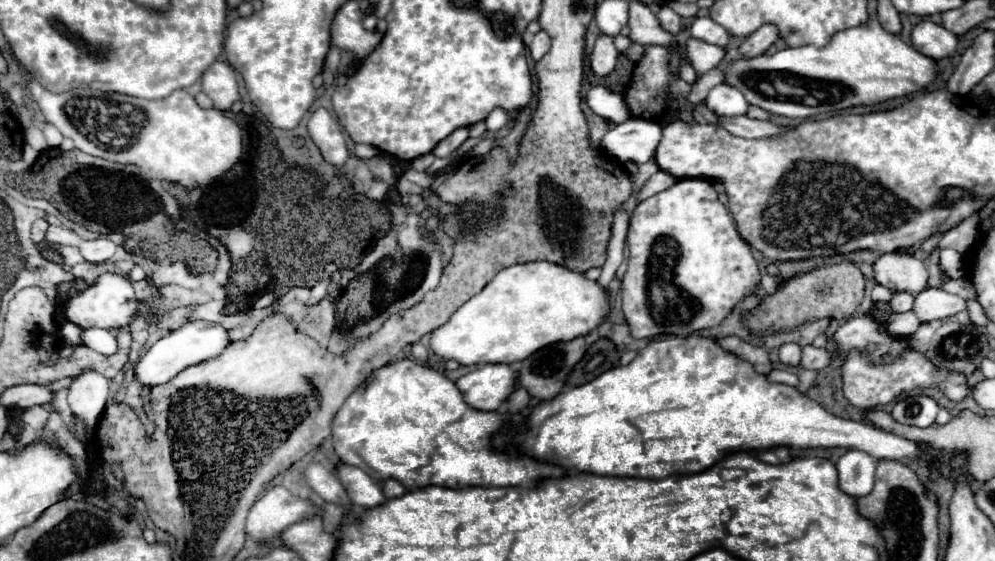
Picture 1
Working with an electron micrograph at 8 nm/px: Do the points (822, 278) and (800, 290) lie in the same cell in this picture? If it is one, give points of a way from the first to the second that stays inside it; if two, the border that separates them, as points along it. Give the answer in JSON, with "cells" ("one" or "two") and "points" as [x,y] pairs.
{"cells":"one","points":[[809,282]]}

